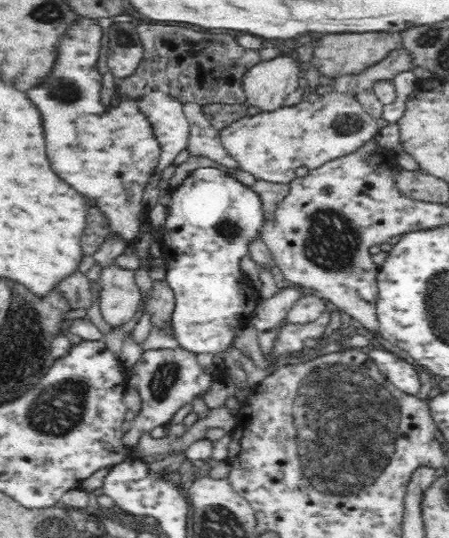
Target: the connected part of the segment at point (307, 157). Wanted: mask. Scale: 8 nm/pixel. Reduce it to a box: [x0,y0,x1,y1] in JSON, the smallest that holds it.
[220,91,377,183]

